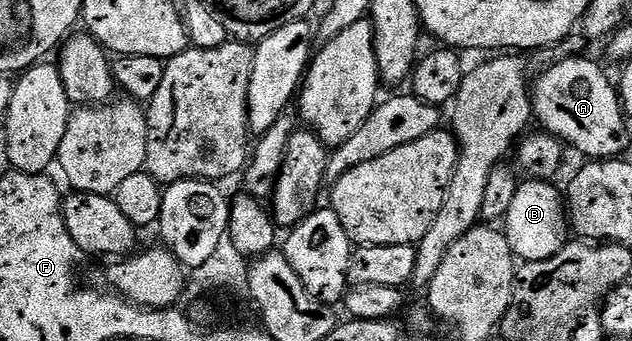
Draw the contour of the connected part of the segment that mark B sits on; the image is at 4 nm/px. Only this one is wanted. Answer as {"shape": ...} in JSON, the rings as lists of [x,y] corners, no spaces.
{"shape":[[[528,179],[515,191],[513,205],[502,222],[502,231],[514,257],[523,262],[548,261],[564,249],[570,237],[567,208],[563,194],[544,179]]]}

